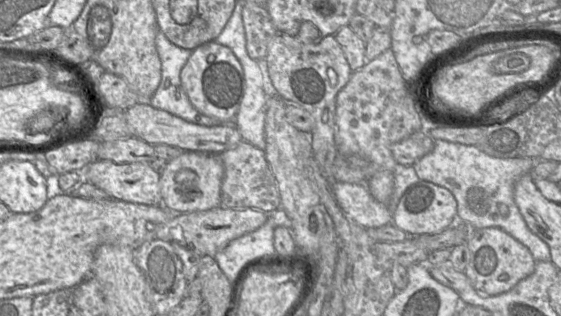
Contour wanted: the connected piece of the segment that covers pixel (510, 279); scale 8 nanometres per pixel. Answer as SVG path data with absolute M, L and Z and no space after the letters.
M500 228L472 230L466 246L469 262L464 273L479 293L488 296L505 293L535 270L536 262L529 249Z

